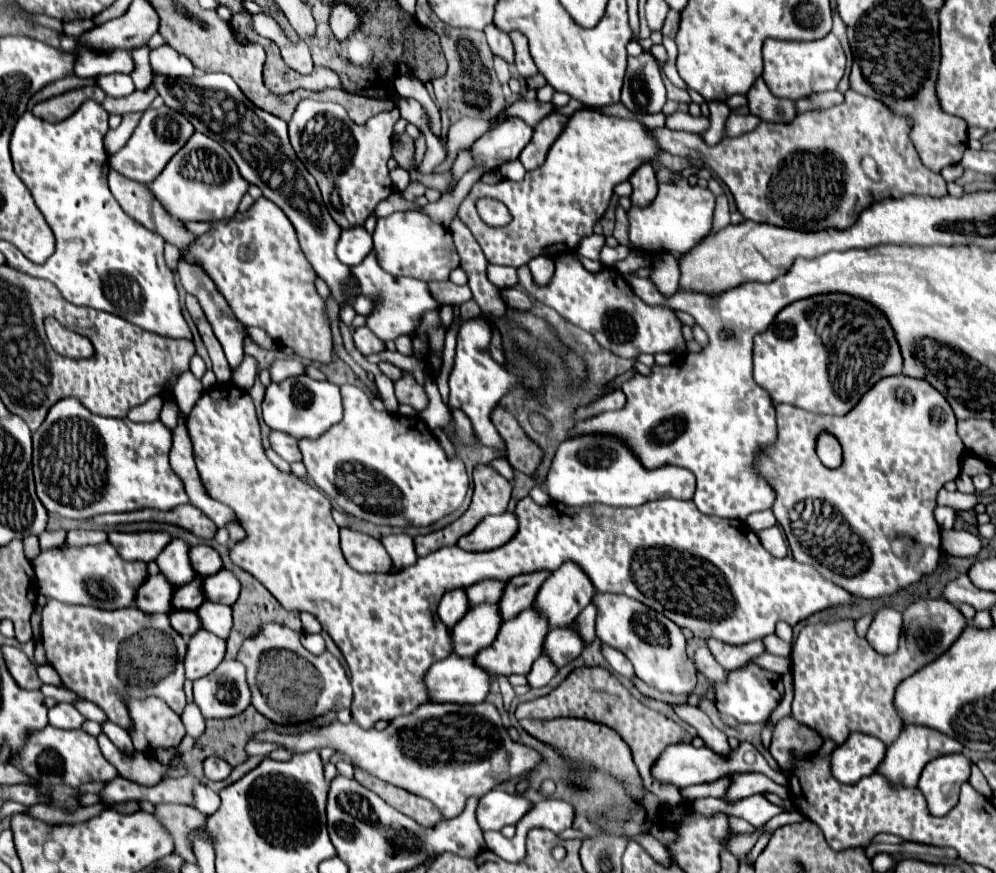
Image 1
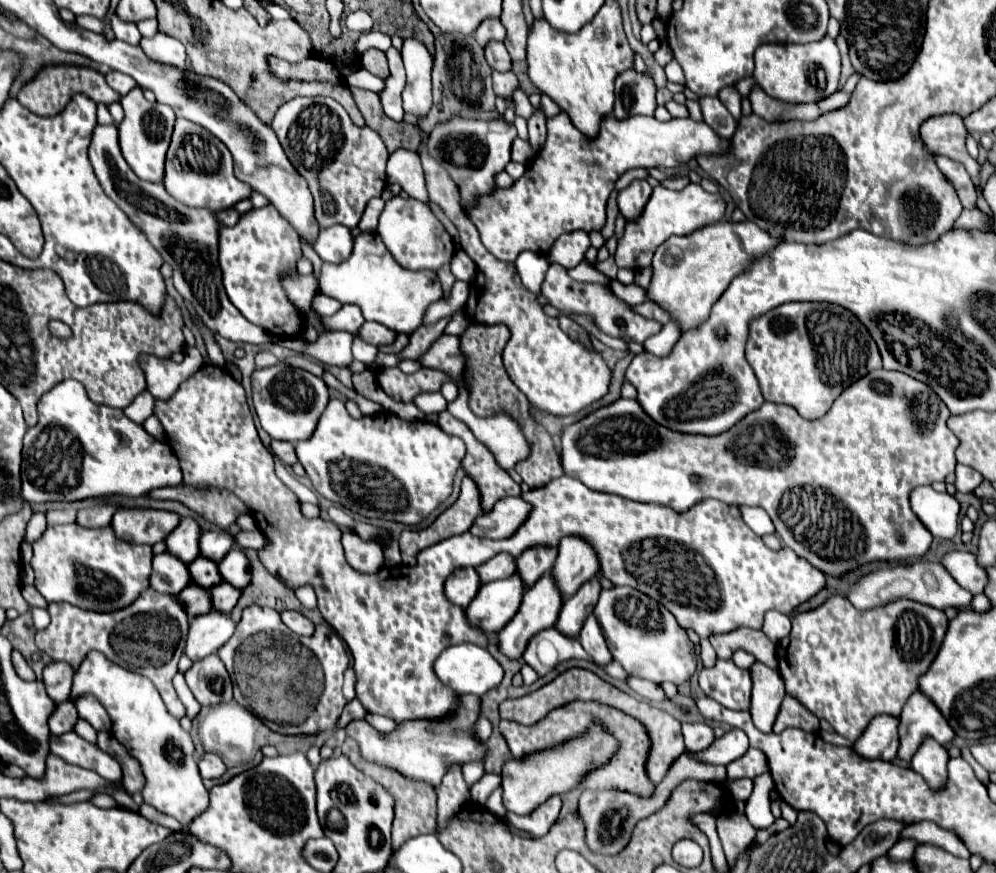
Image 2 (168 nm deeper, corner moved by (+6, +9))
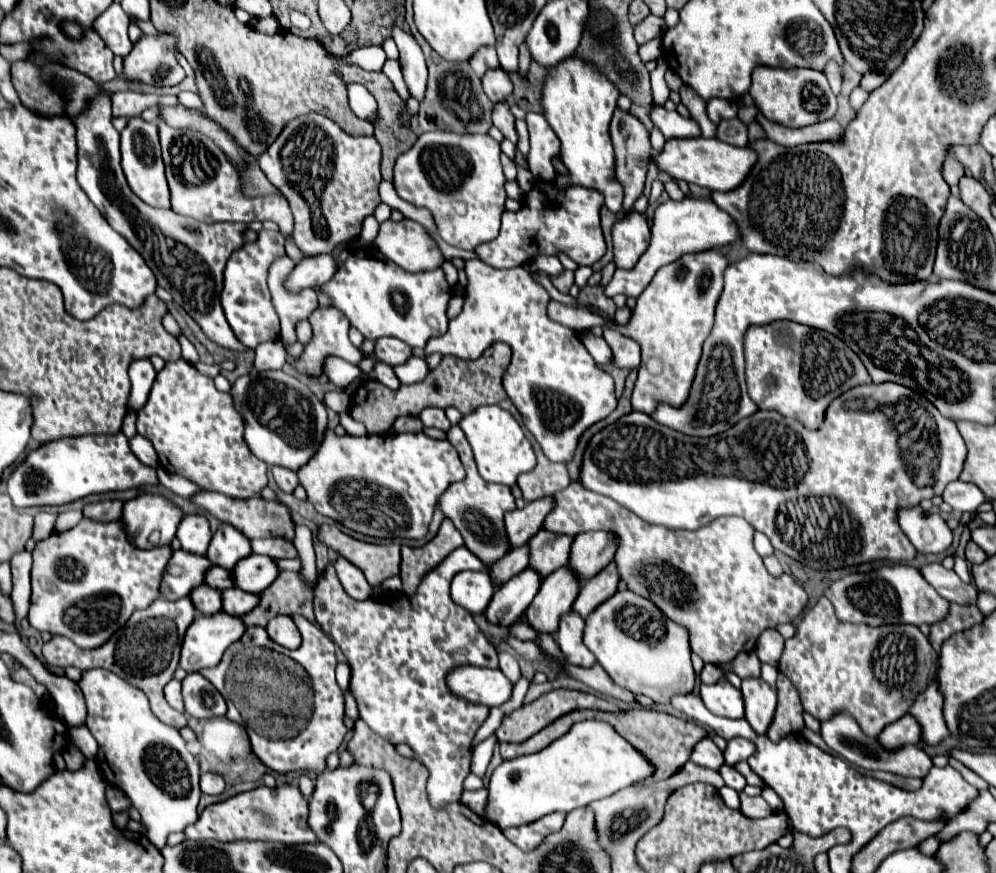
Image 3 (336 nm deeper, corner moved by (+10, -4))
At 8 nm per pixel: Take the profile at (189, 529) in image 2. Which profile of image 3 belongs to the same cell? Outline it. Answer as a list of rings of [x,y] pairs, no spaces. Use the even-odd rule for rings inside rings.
[[[186,515],[178,525],[178,539],[182,543],[182,549],[188,549],[190,553],[206,553],[212,533],[210,523],[204,515]]]

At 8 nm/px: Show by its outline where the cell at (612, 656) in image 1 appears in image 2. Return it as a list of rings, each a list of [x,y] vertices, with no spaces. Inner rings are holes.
[[[588,616],[588,620],[584,622],[584,628],[582,628],[578,640],[580,640],[582,648],[592,656],[592,660],[596,664],[606,666],[608,662],[612,662],[612,656],[610,656],[606,638],[602,636],[600,624],[598,624],[598,620],[594,616]]]

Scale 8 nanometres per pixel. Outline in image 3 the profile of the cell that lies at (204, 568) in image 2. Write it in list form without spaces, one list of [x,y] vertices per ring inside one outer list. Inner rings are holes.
[[[214,565],[212,569],[208,569],[206,573],[206,583],[210,587],[216,587],[216,589],[230,589],[234,587],[234,577],[232,577],[232,571],[230,569],[222,569],[218,565]]]

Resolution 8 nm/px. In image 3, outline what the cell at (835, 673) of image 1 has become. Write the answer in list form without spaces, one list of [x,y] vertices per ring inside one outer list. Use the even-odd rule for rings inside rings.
[[[820,597],[814,607],[810,607],[798,621],[798,631],[792,639],[784,643],[784,651],[778,669],[792,681],[800,691],[800,701],[804,711],[814,715],[818,721],[826,721],[838,709],[846,709],[870,737],[878,737],[882,729],[902,715],[908,713],[914,697],[926,689],[934,677],[936,651],[932,649],[926,635],[914,625],[852,625],[840,623],[834,615],[834,607],[826,597]]]

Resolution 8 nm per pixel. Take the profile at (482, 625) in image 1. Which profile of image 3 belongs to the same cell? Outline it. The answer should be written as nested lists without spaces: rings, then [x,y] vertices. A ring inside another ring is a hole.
[[[524,569],[510,581],[506,581],[492,597],[488,609],[484,611],[490,623],[514,625],[516,619],[528,609],[534,595],[538,593],[542,575],[534,569]]]

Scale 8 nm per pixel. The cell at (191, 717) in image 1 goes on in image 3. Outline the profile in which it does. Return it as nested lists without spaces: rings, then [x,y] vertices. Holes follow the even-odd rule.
[[[172,679],[166,689],[164,689],[166,701],[176,709],[176,711],[184,711],[184,703],[182,703],[182,693],[180,693],[180,681]]]

